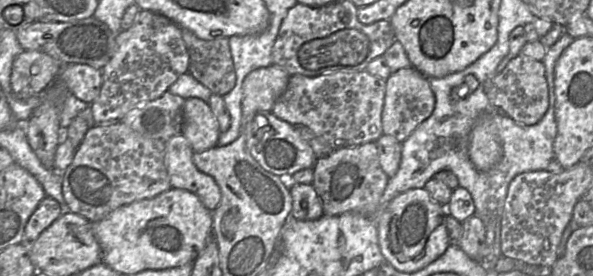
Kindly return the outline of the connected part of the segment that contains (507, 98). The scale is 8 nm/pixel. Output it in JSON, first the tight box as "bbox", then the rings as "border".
{"bbox":[485,54,548,125],"border":[[[523,54],[513,57],[503,71],[496,73],[485,84],[485,92],[494,108],[503,109],[513,120],[533,125],[545,115],[548,105],[548,83],[543,61],[535,60]]]}

